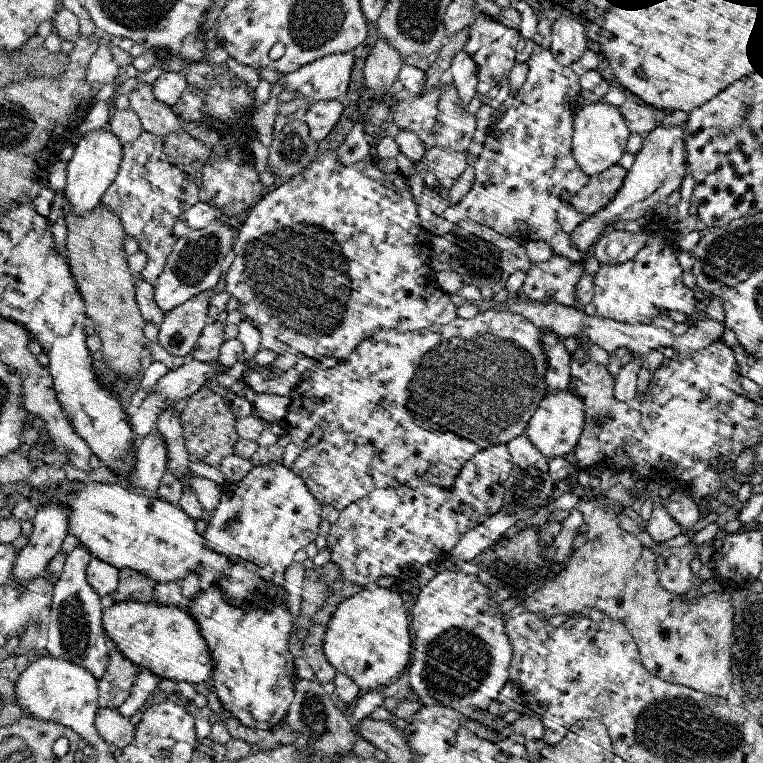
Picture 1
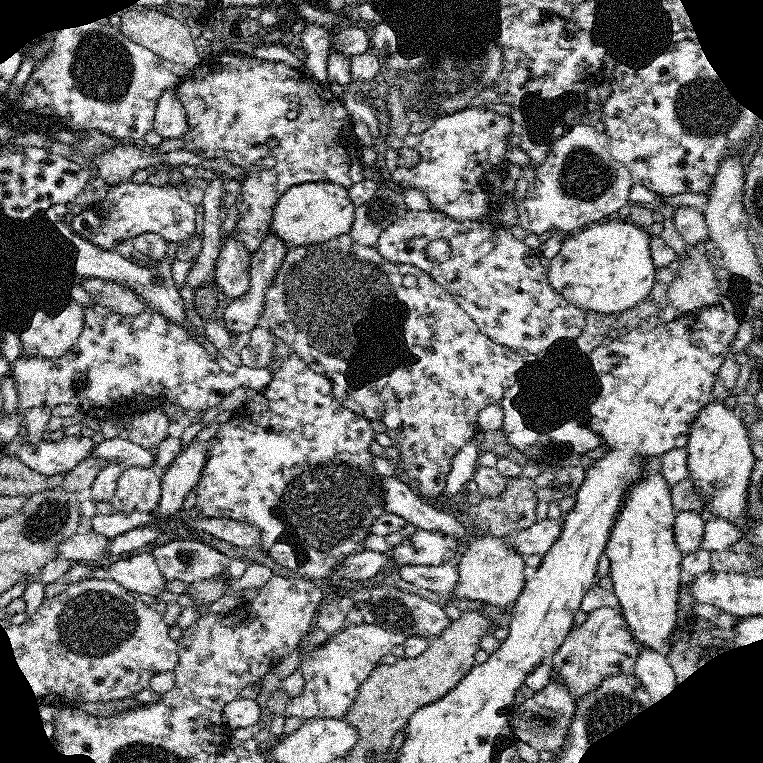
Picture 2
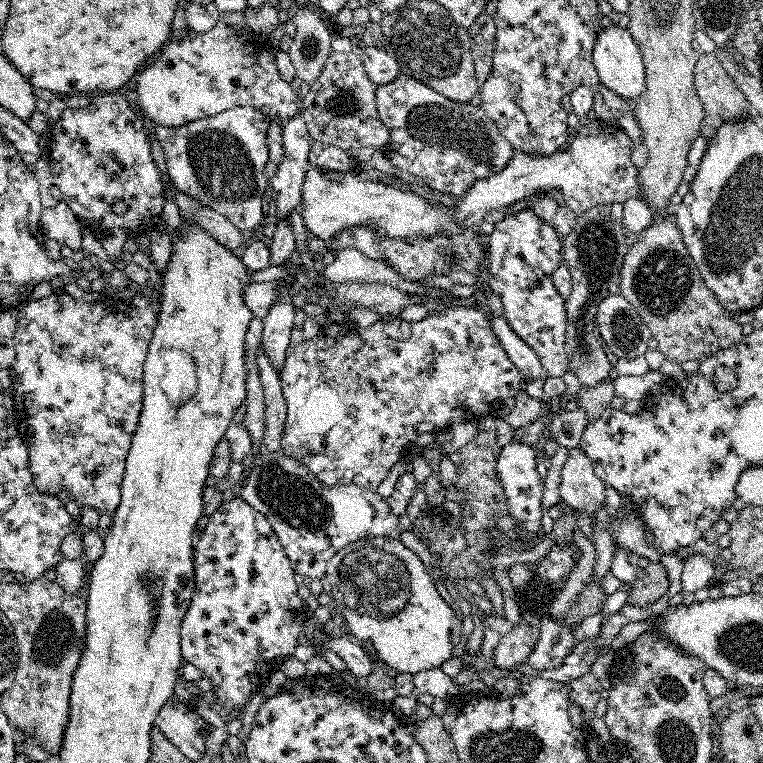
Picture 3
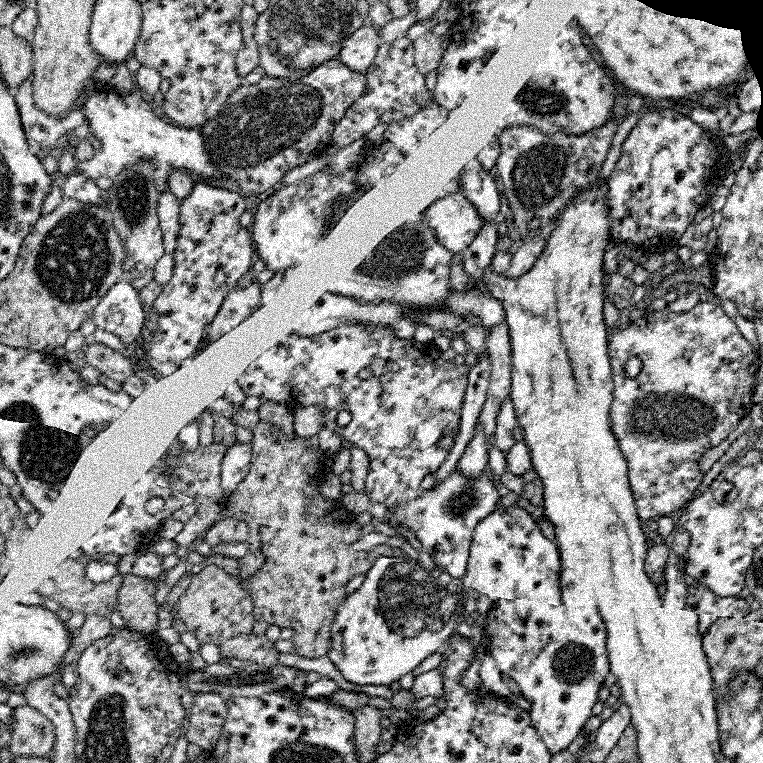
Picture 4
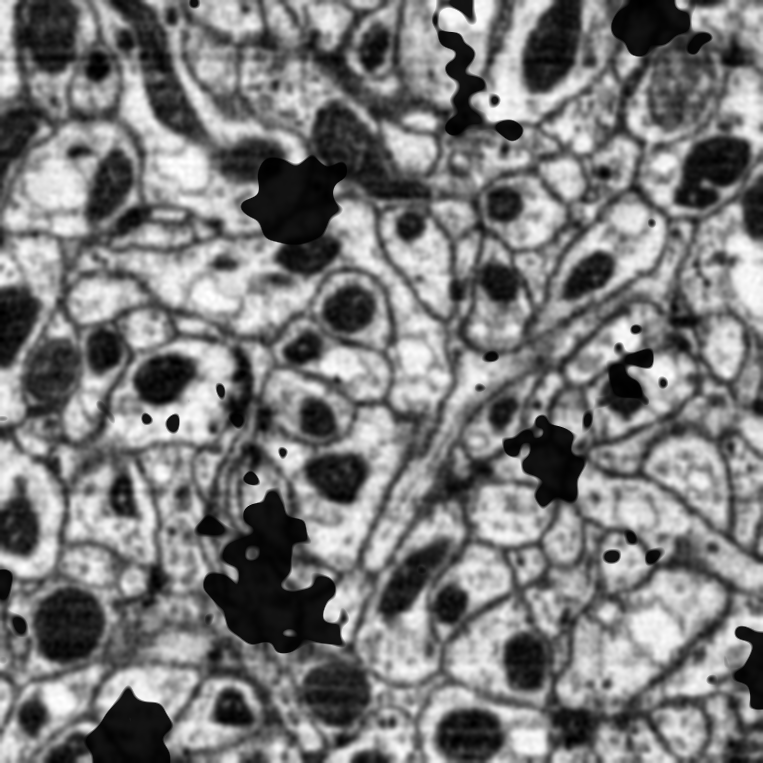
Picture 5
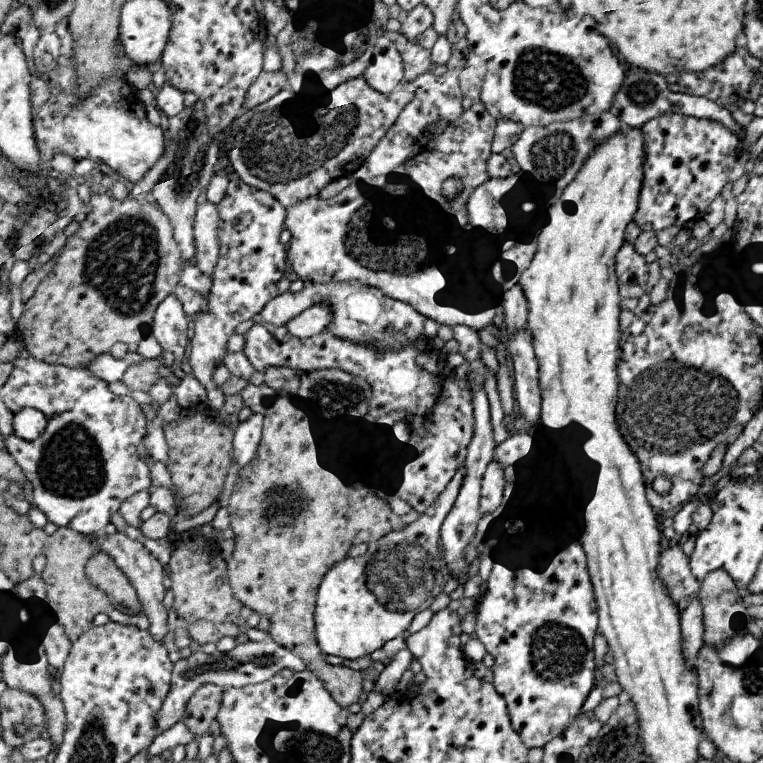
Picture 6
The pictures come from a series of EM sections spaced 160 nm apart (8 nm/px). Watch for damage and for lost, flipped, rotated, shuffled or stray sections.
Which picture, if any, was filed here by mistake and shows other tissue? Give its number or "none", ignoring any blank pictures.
5

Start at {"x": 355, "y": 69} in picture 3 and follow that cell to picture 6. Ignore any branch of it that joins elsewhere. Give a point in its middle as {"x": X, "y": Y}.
{"x": 440, "y": 97}

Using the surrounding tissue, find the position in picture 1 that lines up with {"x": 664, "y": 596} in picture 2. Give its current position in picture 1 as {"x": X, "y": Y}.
{"x": 53, "y": 516}

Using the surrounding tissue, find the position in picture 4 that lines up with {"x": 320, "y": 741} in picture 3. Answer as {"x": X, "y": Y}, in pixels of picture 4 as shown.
{"x": 474, "y": 758}

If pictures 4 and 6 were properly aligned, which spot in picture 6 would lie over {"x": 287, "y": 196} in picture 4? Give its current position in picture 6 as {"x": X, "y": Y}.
{"x": 328, "y": 206}

